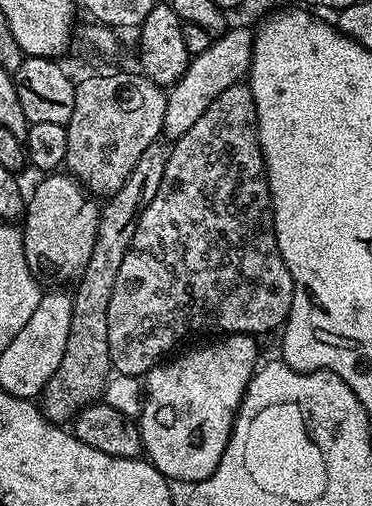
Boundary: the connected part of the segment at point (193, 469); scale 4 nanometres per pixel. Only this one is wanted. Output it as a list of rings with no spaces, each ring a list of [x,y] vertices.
[[[232,333],[218,340],[222,341],[202,345],[199,349],[190,349],[187,353],[179,352],[174,355],[179,357],[171,356],[163,360],[144,377],[144,396],[140,414],[142,447],[150,462],[174,483],[177,481],[197,483],[208,479],[208,475],[216,471],[228,447],[228,439],[234,429],[234,418],[238,416],[242,396],[250,386],[250,378],[256,372],[254,360],[258,357],[258,345],[251,334]]]

